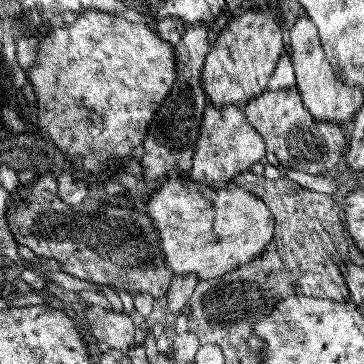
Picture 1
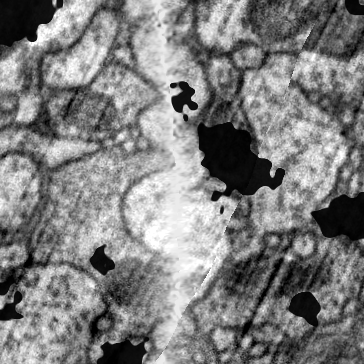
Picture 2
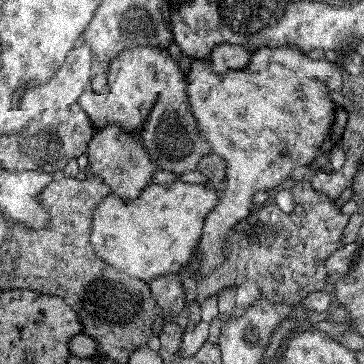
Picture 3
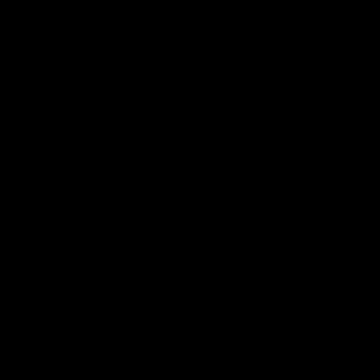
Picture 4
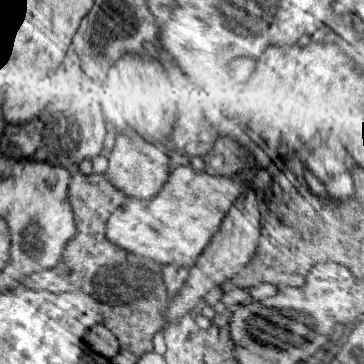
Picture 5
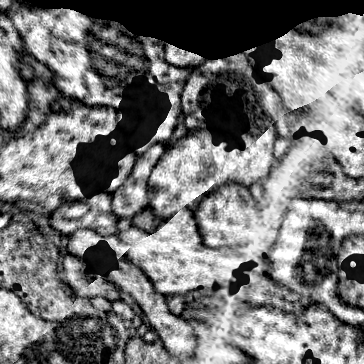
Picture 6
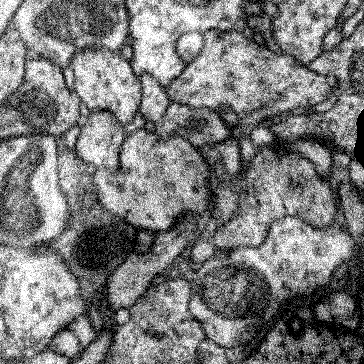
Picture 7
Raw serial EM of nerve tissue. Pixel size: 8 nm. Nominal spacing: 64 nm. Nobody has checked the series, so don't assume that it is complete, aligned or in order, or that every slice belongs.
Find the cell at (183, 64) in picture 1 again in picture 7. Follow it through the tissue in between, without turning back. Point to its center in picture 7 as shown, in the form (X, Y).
(153, 103)

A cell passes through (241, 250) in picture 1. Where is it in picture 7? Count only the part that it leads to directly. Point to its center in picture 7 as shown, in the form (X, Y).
(154, 176)

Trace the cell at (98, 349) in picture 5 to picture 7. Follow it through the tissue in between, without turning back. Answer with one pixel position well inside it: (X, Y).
(81, 327)

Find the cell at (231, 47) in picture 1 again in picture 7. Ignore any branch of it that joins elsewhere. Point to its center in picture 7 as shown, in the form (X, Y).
(102, 80)

